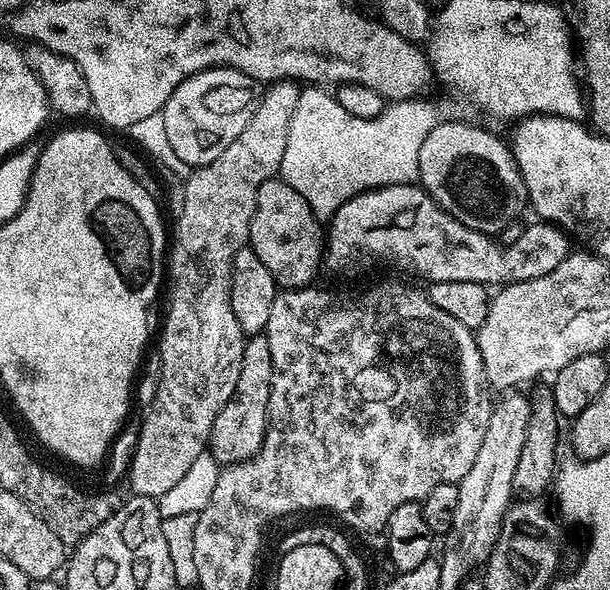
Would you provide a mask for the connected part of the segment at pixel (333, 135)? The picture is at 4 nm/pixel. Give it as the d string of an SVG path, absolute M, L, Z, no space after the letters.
M306 87L302 89L300 99L296 99L296 111L292 111L292 123L288 127L288 147L284 147L284 159L280 170L281 180L288 183L288 187L292 187L292 191L296 191L308 203L308 207L312 207L312 211L319 219L329 219L333 217L334 212L338 210L348 199L352 199L361 193L367 193L370 189L377 189L380 185L409 185L418 181L418 160L420 159L420 143L424 143L424 139L428 139L428 133L440 122L438 109L432 102L427 99L411 99L409 101L392 101L383 108L379 117L369 117L368 119L360 119L356 115L346 113L344 107L340 107L337 96L325 93L322 87Z

